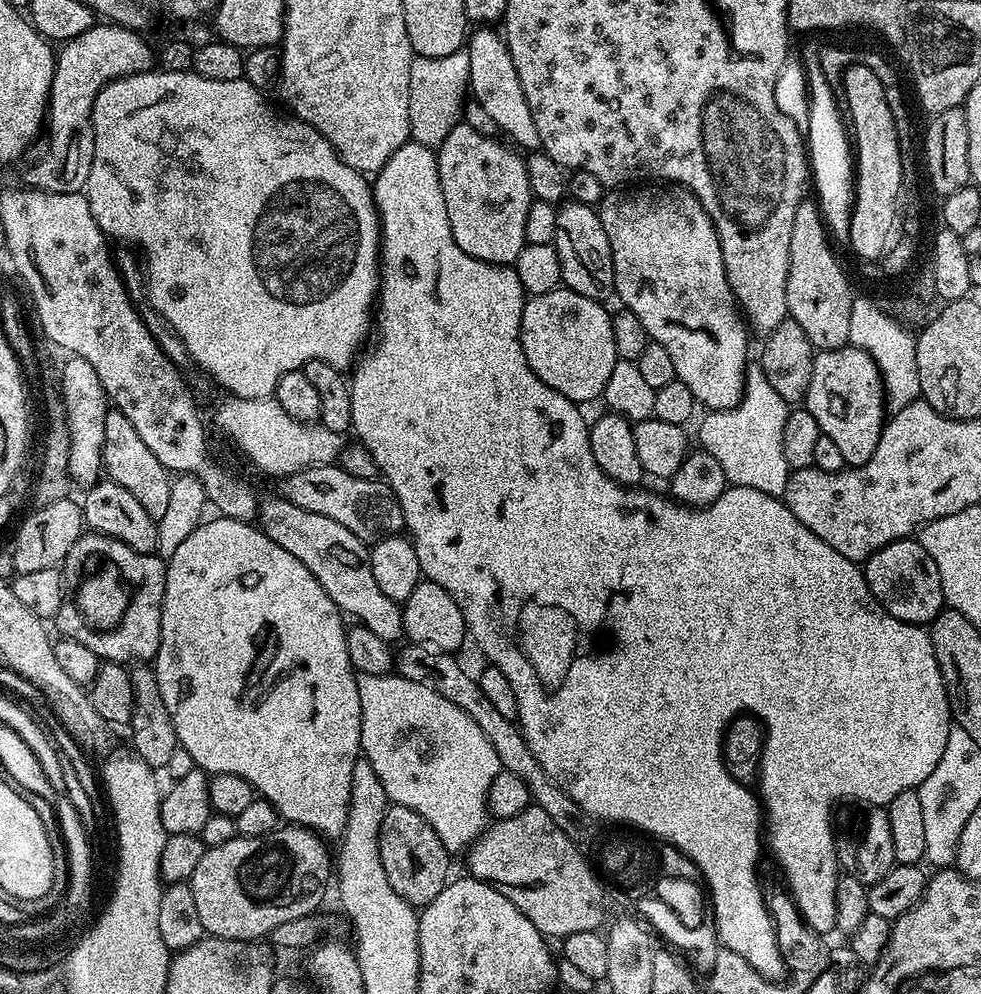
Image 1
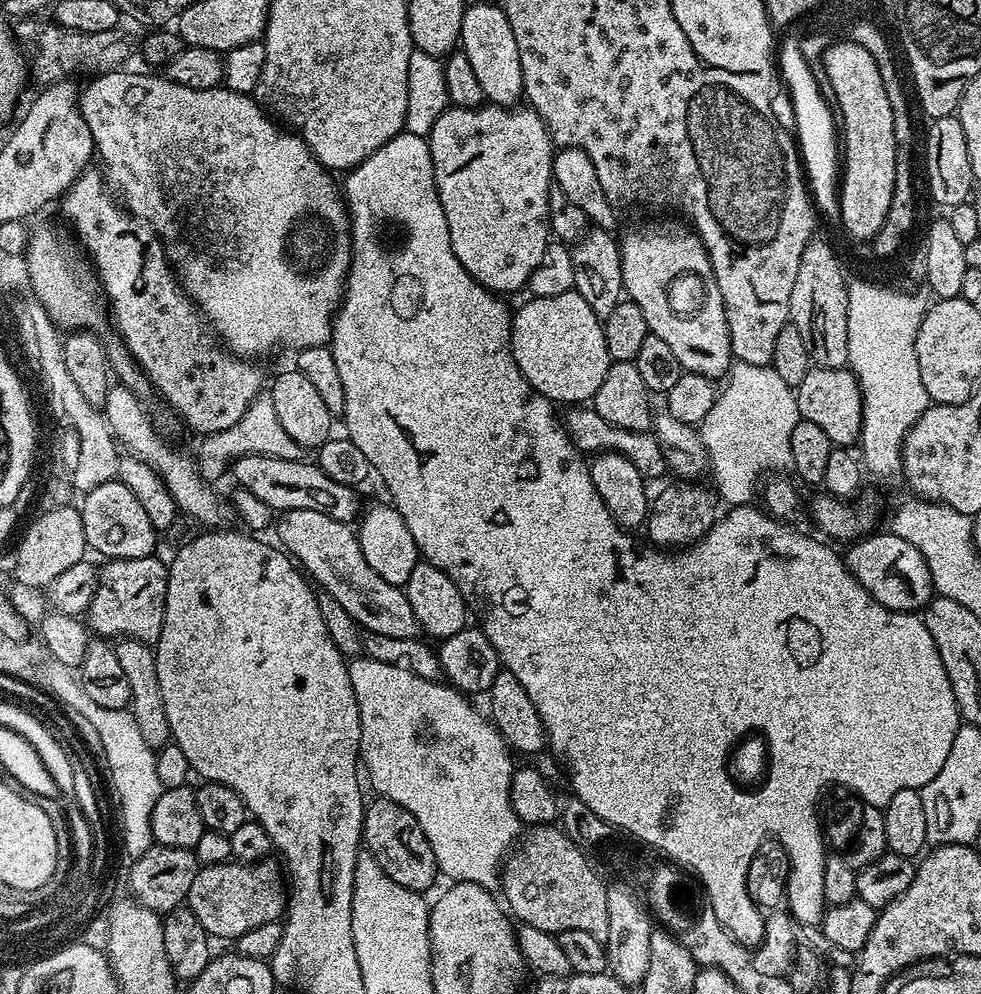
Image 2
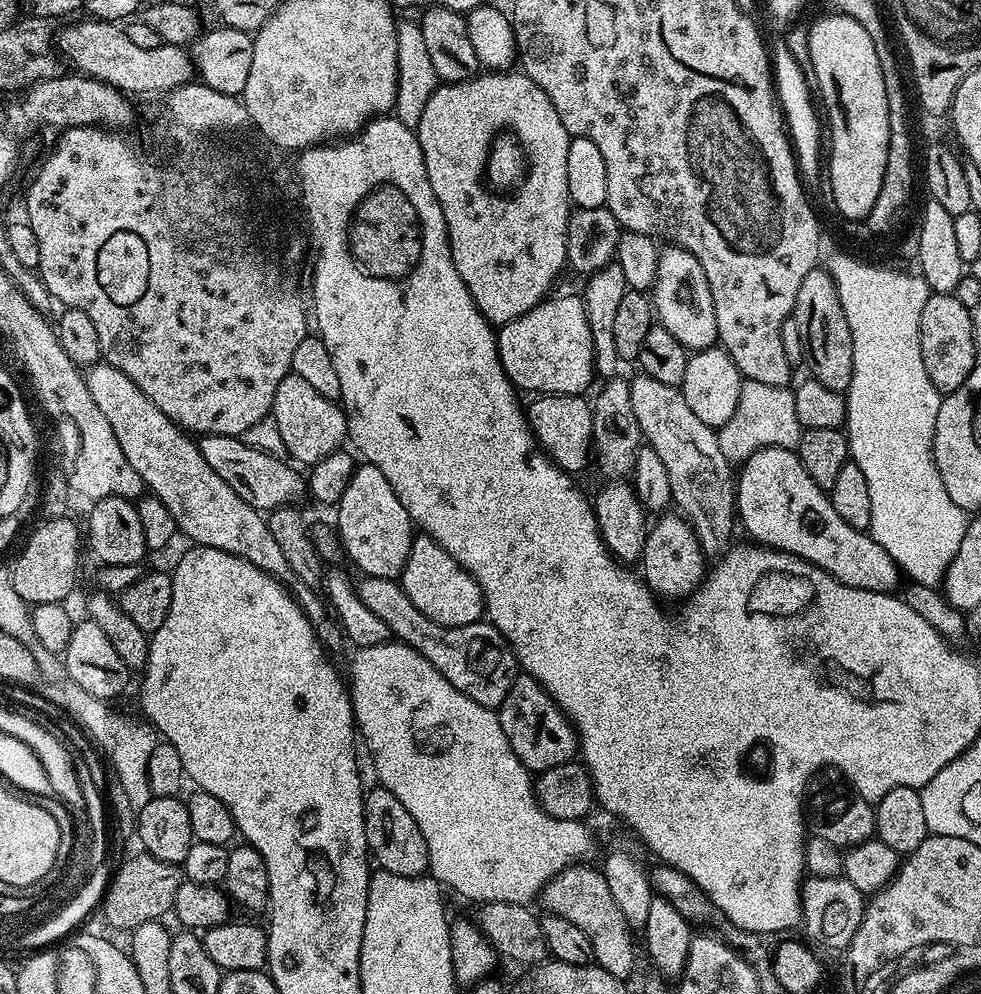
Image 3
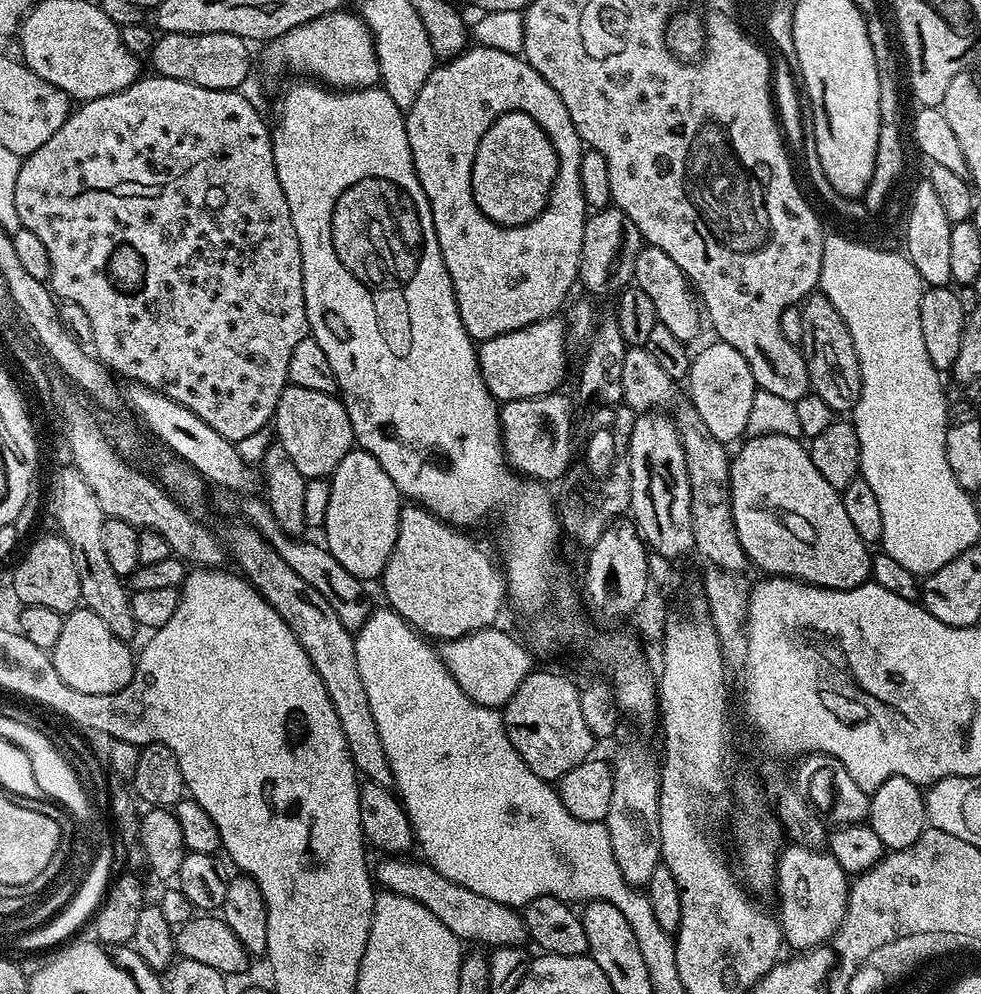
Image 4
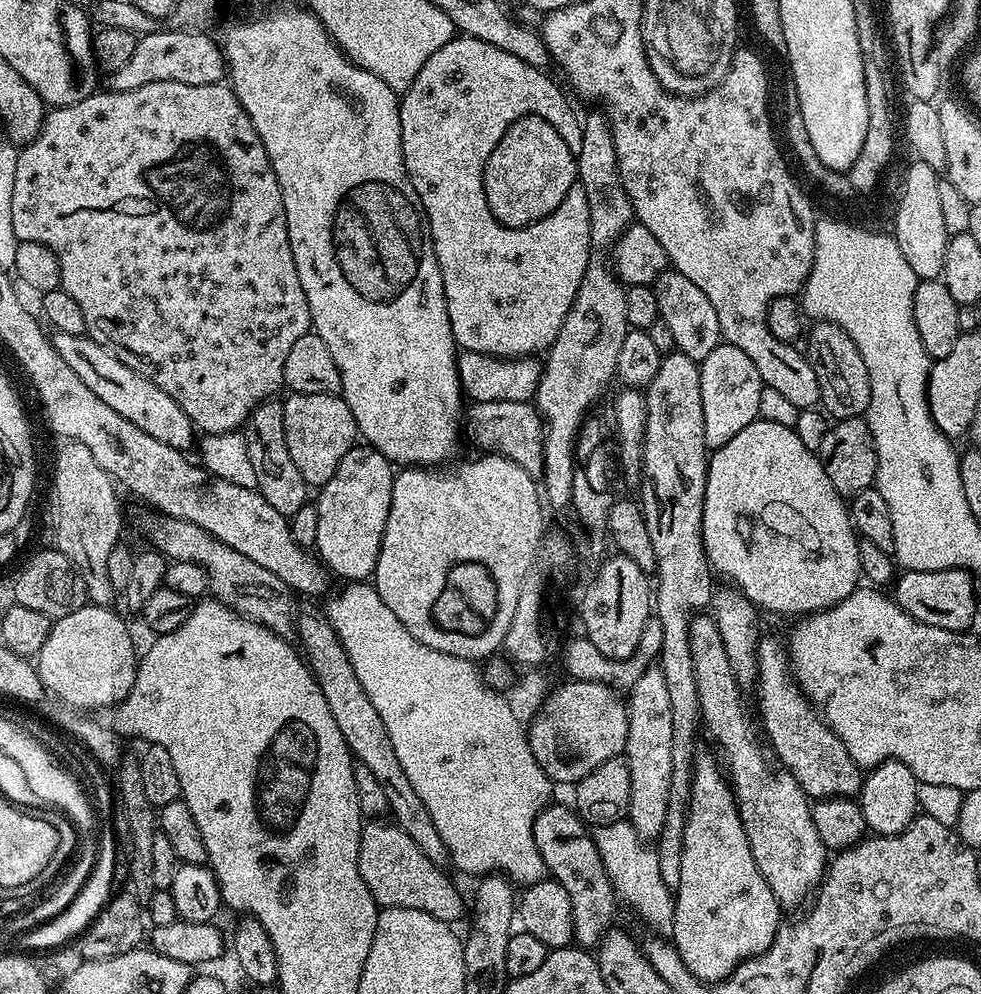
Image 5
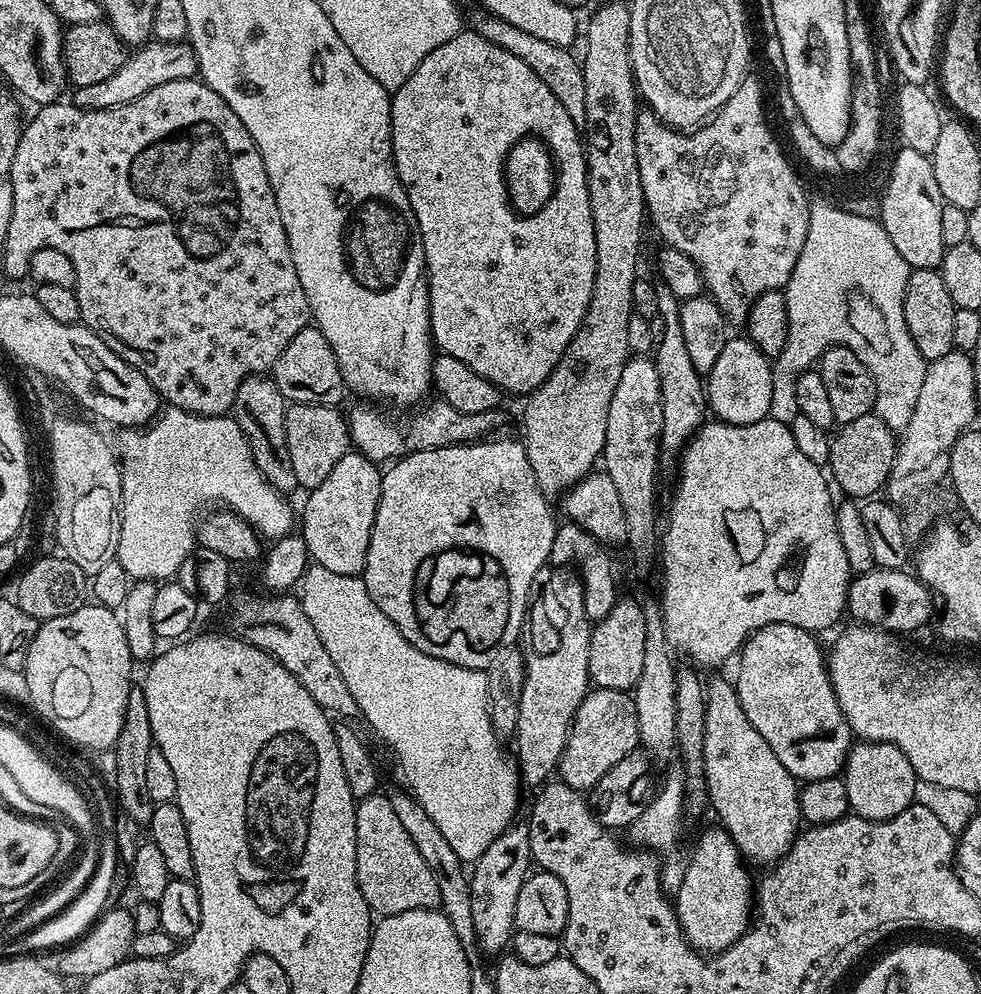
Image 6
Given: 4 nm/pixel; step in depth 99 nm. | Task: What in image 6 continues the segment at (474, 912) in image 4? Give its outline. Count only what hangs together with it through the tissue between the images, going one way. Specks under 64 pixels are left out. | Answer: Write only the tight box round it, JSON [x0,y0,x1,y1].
[356,794,440,918]

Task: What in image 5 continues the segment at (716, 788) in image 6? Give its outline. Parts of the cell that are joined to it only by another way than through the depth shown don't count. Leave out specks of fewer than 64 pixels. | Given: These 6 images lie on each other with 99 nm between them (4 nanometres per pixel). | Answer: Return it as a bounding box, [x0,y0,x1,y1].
[689,614,830,909]

